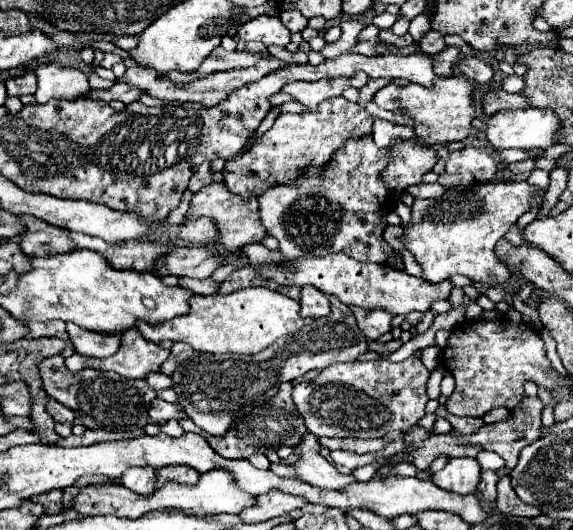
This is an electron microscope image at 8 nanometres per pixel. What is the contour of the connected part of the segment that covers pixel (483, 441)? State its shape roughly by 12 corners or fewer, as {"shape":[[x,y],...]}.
{"shape":[[526,396],[508,420],[456,440],[518,464],[520,450],[542,436],[542,402]]}

